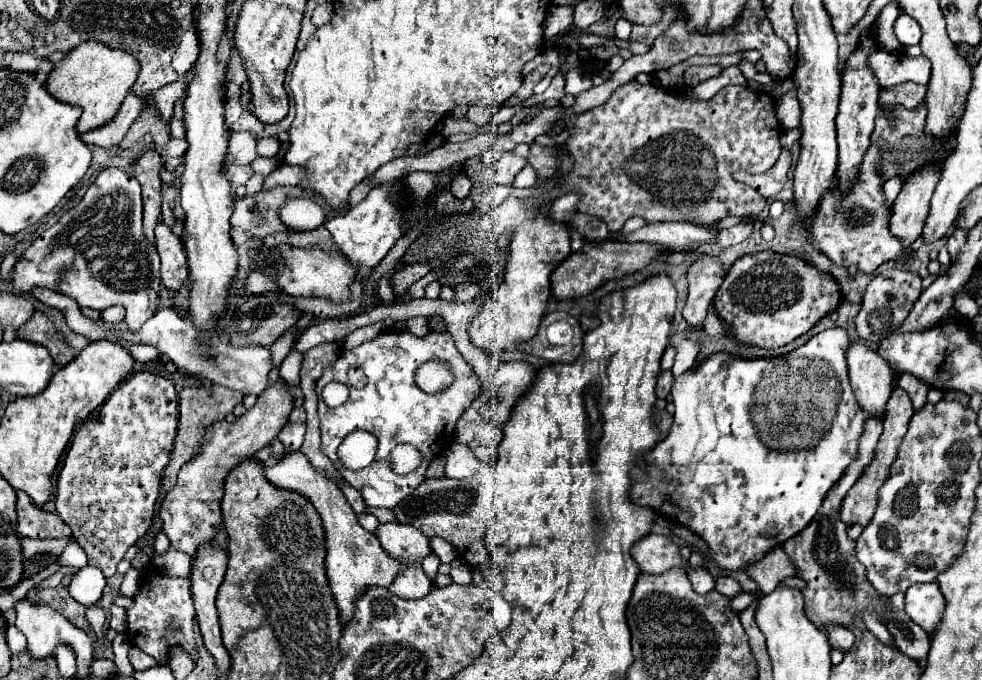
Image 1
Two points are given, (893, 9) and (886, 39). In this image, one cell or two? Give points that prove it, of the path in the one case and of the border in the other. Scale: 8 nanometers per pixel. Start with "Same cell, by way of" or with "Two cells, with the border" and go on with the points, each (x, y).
Same cell, by way of (886, 37)

